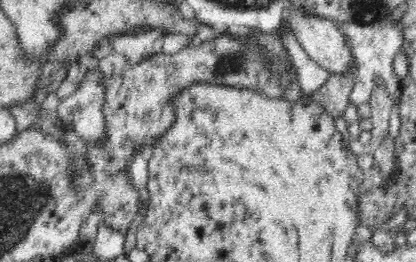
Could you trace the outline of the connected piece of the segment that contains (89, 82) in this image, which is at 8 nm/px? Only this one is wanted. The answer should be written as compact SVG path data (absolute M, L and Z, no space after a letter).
M96 68L85 73L75 92L59 101L60 119L72 127L86 145L100 146L104 142L106 136L106 121L102 112L104 97L102 73Z

